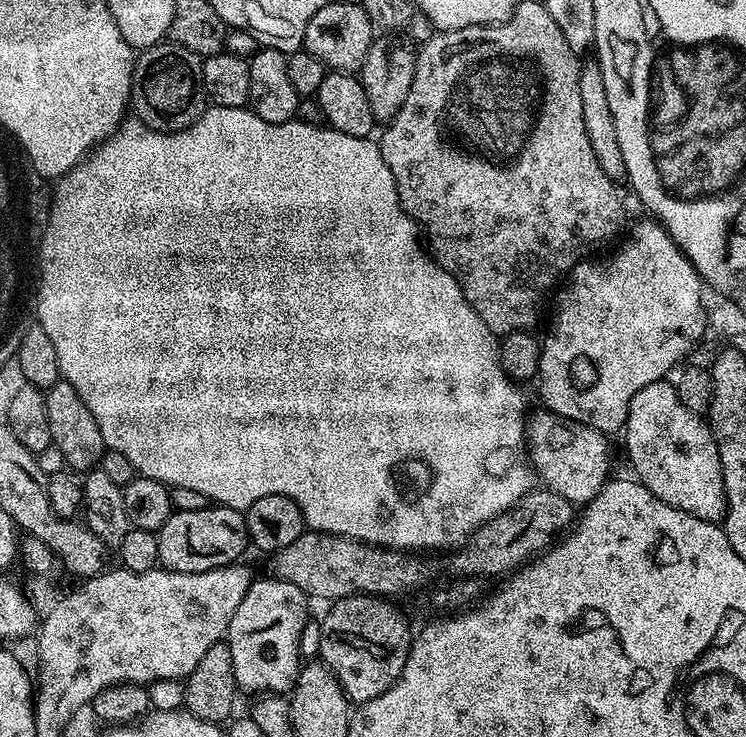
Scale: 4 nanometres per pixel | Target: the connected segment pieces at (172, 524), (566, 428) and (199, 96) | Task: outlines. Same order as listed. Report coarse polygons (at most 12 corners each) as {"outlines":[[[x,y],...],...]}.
{"outlines":[[[239,508],[173,511],[156,533],[170,572],[205,572],[249,551]],[[531,413],[528,455],[549,492],[589,504],[609,483],[609,437]],[[171,42],[132,69],[135,119],[189,128],[209,103],[202,60]]]}

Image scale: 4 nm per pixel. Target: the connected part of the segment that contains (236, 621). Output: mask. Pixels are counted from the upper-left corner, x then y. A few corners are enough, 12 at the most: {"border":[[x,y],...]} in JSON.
{"border":[[253,579],[226,643],[241,693],[288,694],[309,597]]}

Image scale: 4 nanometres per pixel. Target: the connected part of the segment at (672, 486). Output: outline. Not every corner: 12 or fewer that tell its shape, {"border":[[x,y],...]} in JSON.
{"border":[[667,379],[630,398],[635,479],[720,522],[728,511],[712,429]]}

